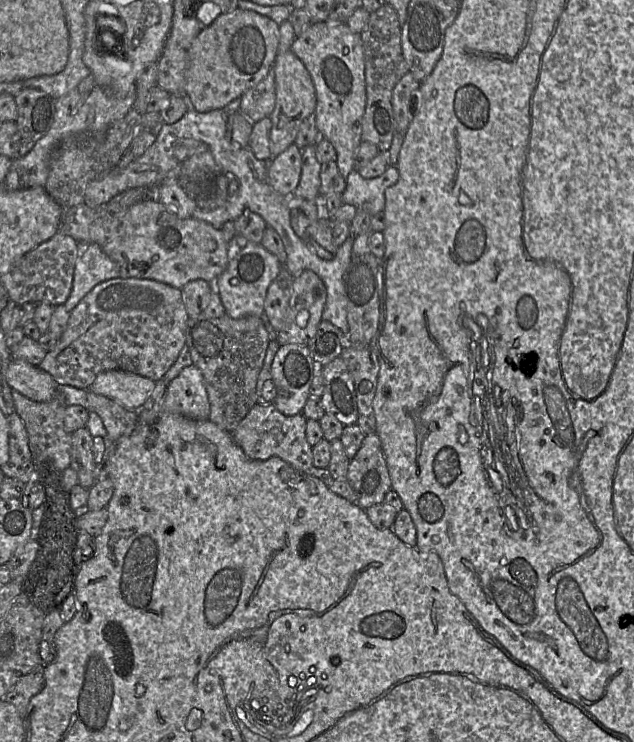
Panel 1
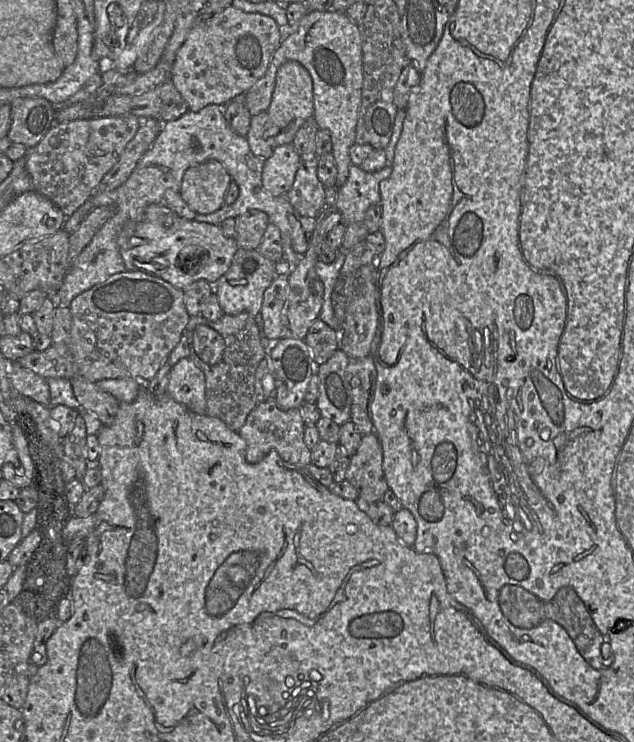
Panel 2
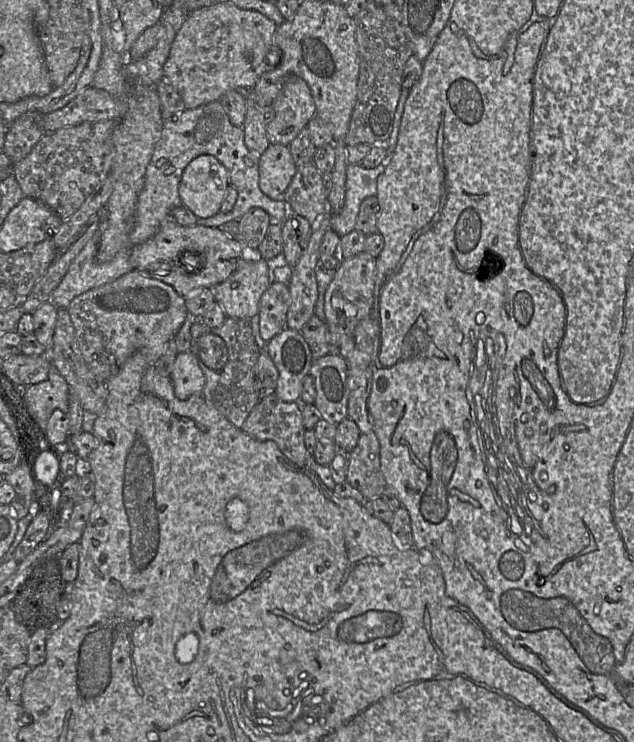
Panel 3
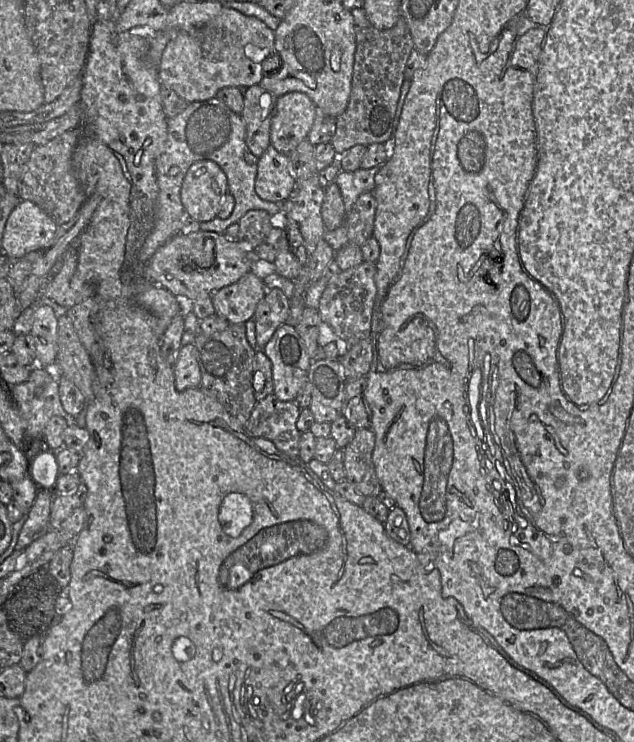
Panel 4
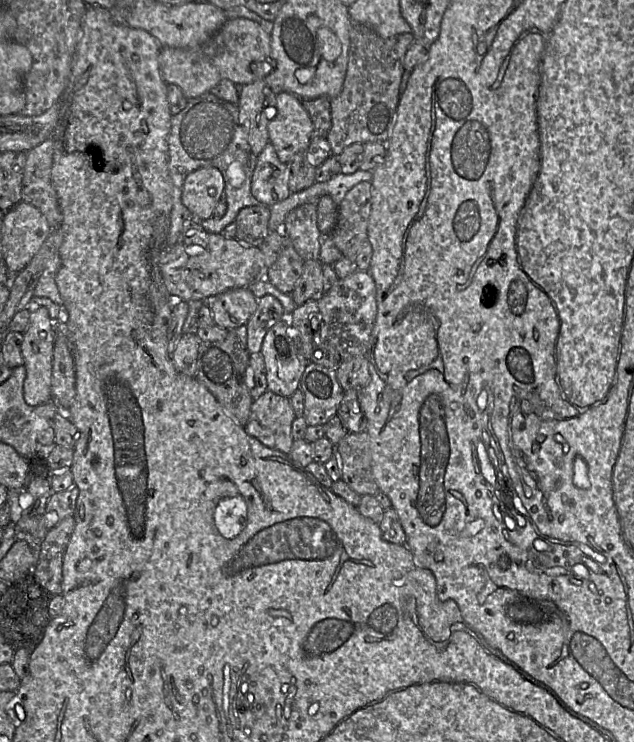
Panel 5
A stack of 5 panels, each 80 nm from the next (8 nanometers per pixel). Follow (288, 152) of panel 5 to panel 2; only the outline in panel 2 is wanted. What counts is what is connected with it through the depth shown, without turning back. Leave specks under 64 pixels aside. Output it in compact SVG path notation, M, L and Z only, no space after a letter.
M287 61L279 67L272 100L267 111L270 118L267 137L272 148L292 144L301 126L309 118L314 118L313 81L309 72L297 61Z

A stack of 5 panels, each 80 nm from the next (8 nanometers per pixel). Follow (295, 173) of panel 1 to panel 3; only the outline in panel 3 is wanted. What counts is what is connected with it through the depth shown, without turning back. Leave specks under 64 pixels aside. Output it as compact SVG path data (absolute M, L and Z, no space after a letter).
M271 144L259 156L259 187L273 200L284 199L297 167L289 146Z

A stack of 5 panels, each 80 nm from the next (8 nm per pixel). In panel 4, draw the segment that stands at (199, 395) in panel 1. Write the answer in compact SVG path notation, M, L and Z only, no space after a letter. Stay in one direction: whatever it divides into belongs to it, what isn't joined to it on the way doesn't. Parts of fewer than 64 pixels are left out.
M194 344L182 345L174 365L175 386L178 391L201 387L201 370Z

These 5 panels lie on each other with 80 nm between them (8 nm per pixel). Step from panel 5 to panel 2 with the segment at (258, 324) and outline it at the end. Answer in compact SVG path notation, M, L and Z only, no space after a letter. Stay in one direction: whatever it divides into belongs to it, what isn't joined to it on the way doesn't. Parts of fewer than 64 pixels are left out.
M276 275L265 290L260 315L263 322L262 334L270 341L284 337L282 312L289 296L289 275Z

